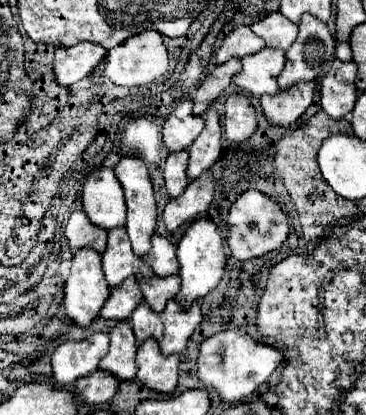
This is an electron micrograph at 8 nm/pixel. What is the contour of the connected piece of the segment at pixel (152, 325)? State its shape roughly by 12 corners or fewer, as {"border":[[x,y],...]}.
{"border":[[145,301],[131,325],[139,343],[163,337],[163,321]]}

